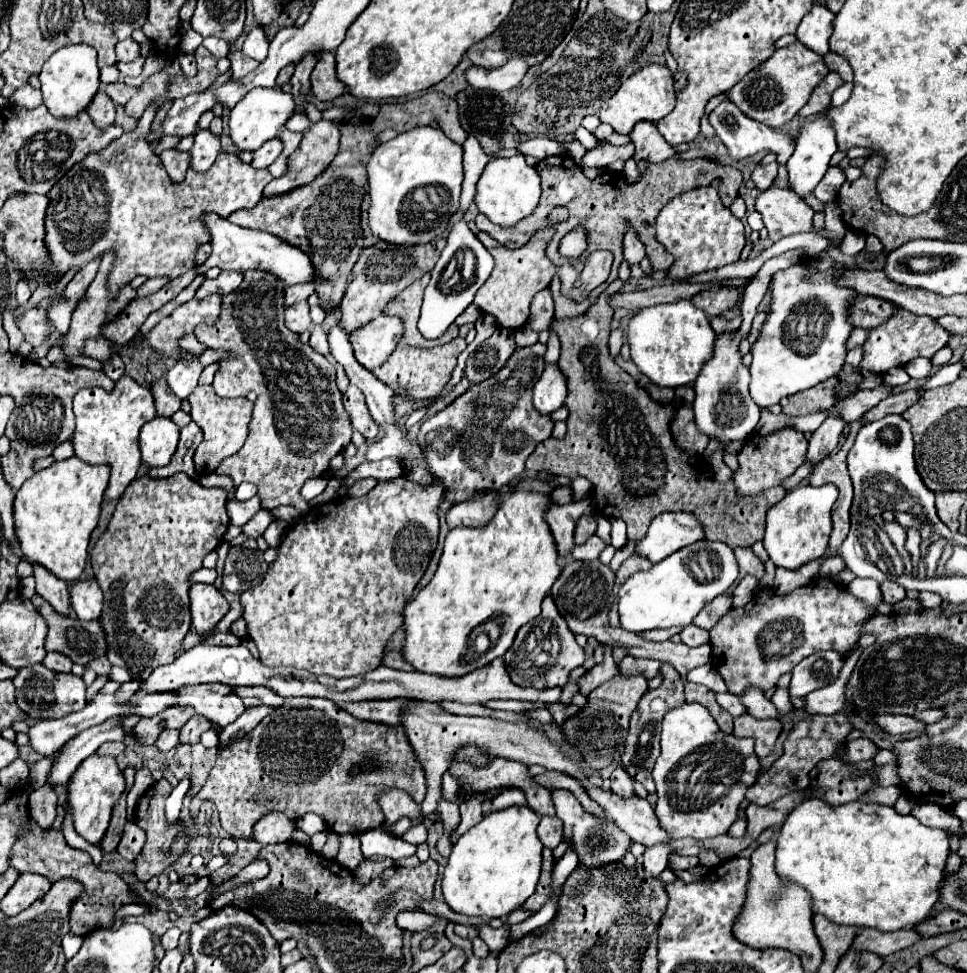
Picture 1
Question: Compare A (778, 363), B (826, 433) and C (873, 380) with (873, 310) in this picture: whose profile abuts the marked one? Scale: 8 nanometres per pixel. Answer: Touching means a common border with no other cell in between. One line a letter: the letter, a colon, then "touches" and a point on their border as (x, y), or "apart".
A: touches (847, 312)
B: apart
C: apart

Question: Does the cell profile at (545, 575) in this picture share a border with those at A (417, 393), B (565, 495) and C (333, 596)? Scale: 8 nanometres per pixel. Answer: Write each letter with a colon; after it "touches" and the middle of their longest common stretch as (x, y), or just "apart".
A: apart
B: touches (550, 493)
C: touches (400, 612)

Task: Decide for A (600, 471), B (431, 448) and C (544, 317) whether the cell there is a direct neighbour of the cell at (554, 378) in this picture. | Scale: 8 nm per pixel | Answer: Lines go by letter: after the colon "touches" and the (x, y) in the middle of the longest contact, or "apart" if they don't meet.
A: touches (566, 382)
B: touches (532, 395)
C: apart

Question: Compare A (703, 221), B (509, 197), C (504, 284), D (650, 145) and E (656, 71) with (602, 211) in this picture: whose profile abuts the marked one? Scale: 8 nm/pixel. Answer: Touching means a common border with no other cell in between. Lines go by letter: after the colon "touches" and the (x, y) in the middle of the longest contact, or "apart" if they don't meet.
A: touches (657, 216)
B: touches (524, 217)
C: touches (526, 243)
D: touches (661, 161)
E: apart

